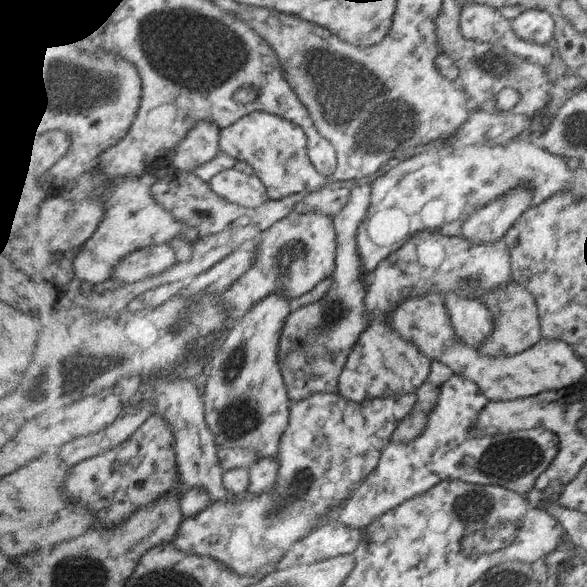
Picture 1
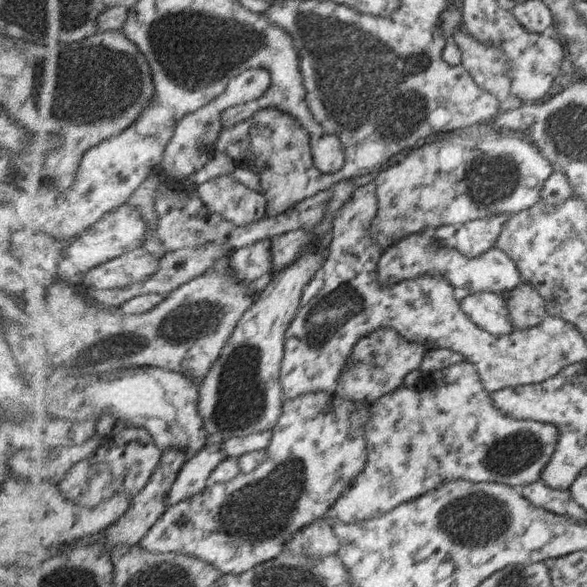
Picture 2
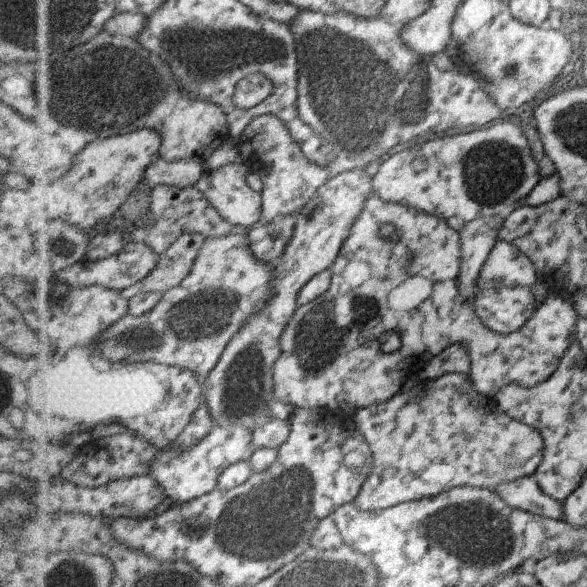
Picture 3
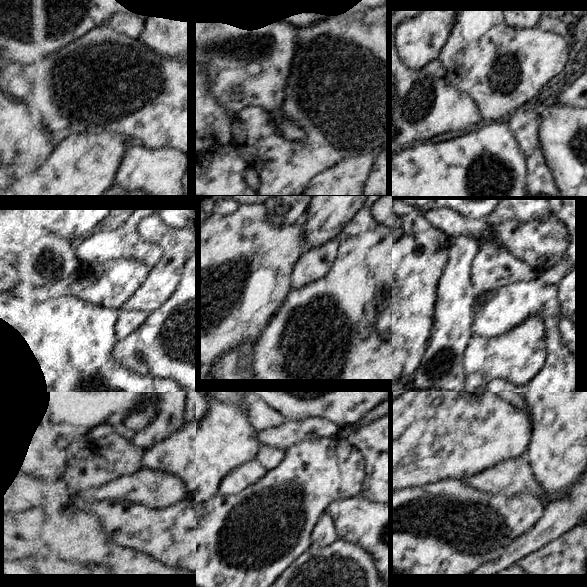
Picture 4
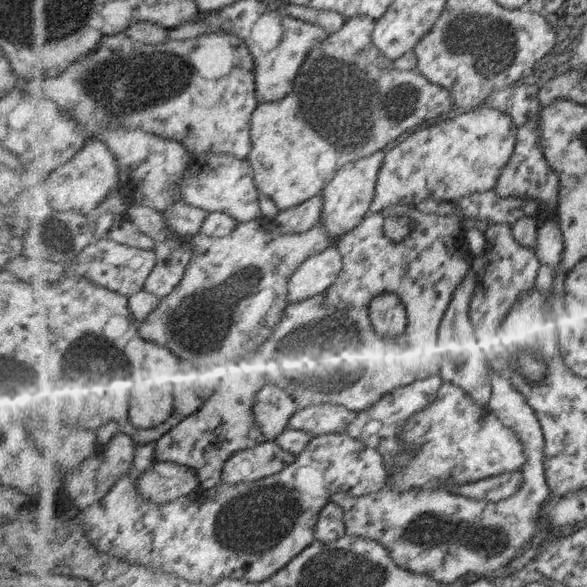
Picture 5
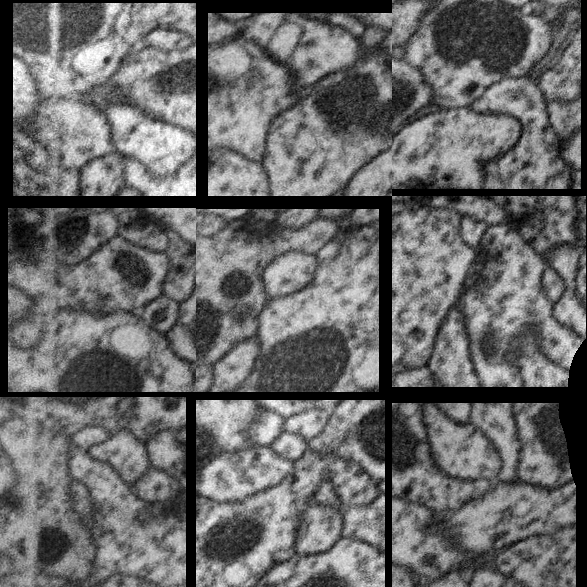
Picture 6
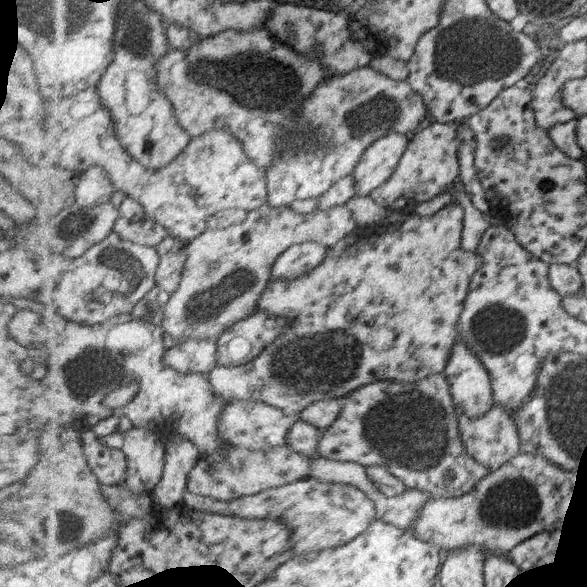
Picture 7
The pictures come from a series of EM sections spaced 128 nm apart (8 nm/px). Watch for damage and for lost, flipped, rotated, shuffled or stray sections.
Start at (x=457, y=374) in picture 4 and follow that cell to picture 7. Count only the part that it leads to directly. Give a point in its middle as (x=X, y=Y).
(x=469, y=381)

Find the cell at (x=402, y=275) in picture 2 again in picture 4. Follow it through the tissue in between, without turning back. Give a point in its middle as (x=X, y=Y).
(x=494, y=267)

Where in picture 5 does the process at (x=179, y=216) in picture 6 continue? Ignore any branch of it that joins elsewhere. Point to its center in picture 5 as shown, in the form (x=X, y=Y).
(x=225, y=184)

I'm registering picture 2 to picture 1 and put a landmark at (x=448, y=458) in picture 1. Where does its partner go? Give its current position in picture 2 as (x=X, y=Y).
(x=447, y=454)

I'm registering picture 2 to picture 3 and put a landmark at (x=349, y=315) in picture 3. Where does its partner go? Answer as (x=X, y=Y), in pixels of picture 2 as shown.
(x=344, y=310)

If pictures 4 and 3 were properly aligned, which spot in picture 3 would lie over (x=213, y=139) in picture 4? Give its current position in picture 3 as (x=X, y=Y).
(x=224, y=144)

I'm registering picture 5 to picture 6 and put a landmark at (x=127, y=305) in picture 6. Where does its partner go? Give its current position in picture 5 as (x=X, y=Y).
(x=116, y=296)

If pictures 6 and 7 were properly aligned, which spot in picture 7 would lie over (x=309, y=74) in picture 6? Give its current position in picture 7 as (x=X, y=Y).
(x=305, y=66)

